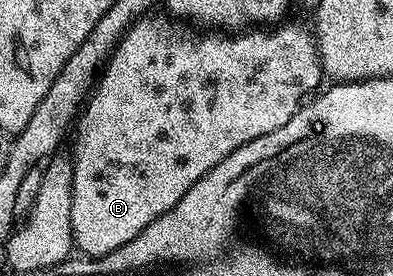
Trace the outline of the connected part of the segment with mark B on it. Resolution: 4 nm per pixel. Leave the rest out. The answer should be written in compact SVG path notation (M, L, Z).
M146 16L134 23L130 30L125 31L112 58L104 67L95 89L90 93L87 105L75 126L77 154L75 153L73 164L73 203L71 204L73 240L78 251L82 250L83 253L90 254L94 260L100 260L105 255L112 254L123 244L135 240L135 236L139 236L139 232L143 232L147 224L151 224L158 216L169 211L207 171L218 166L231 152L287 124L287 120L291 120L291 116L295 116L295 112L300 110L306 99L314 93L313 78L309 74L320 75L322 73L314 35L310 31L308 34L301 26L281 24L272 32L241 32L238 33L241 34L238 38L197 39L189 34L173 34L171 27L164 26L161 22L152 22L151 19L152 17Z

